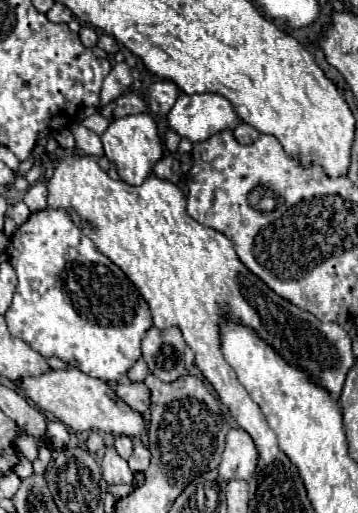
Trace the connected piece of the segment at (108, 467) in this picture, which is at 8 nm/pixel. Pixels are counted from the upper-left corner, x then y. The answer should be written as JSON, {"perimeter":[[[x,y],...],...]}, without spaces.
{"perimeter":[[[108,447],[106,455],[102,459],[102,477],[110,485],[132,483],[132,479],[134,479],[134,473],[130,471],[128,463],[114,451],[114,447]]]}

